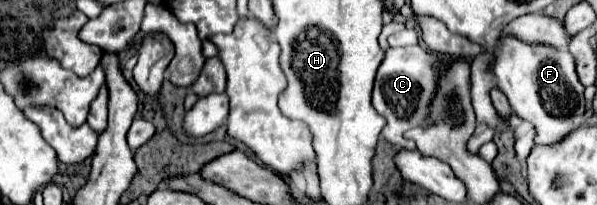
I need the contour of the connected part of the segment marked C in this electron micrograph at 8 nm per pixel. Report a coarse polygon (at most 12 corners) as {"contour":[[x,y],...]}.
{"contour":[[388,48],[372,106],[382,136],[414,150],[404,132],[426,122],[438,56]]}

